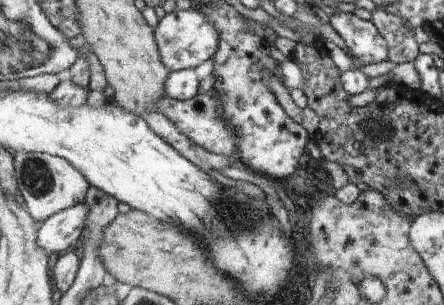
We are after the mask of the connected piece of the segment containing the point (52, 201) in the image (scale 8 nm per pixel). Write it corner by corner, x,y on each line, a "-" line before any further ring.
18,152
16,154
16,177
29,212
36,221
43,223
49,217
85,202
92,185
69,160
49,153

